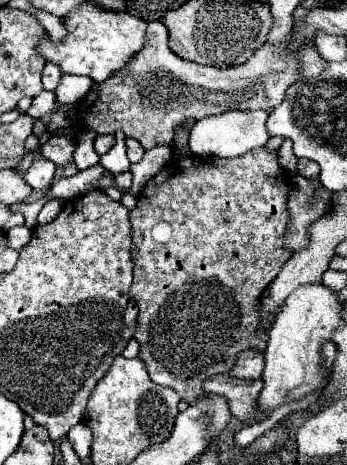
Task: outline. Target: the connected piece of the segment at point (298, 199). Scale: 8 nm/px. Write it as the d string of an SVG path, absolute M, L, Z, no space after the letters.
M297 176L297 184L291 188L287 204L291 212L287 248L295 252L301 250L301 246L307 246L307 230L315 218L321 218L329 210L329 196L331 192L323 190L319 180Z

